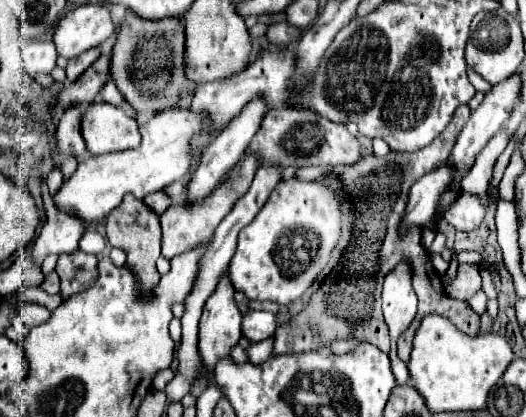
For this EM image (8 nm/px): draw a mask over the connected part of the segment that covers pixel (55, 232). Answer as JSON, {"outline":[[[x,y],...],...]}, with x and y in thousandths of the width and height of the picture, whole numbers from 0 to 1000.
{"outline":[[[84,422],[76,432],[76,448],[84,482],[84,508],[87,508],[87,532],[84,532],[76,566],[68,571],[65,595],[61,595],[61,614],[68,628],[80,628],[91,609],[144,604],[152,566],[160,561],[152,528],[144,528],[144,523],[103,499]]]}

